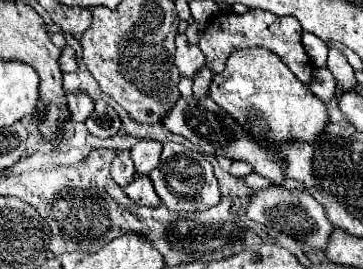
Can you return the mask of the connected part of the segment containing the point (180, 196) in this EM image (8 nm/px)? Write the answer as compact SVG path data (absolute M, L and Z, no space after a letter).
M165 143L159 165L149 173L149 179L155 185L155 191L163 205L171 211L205 211L219 203L221 193L217 179L213 175L213 167L201 153L187 149L179 143Z

